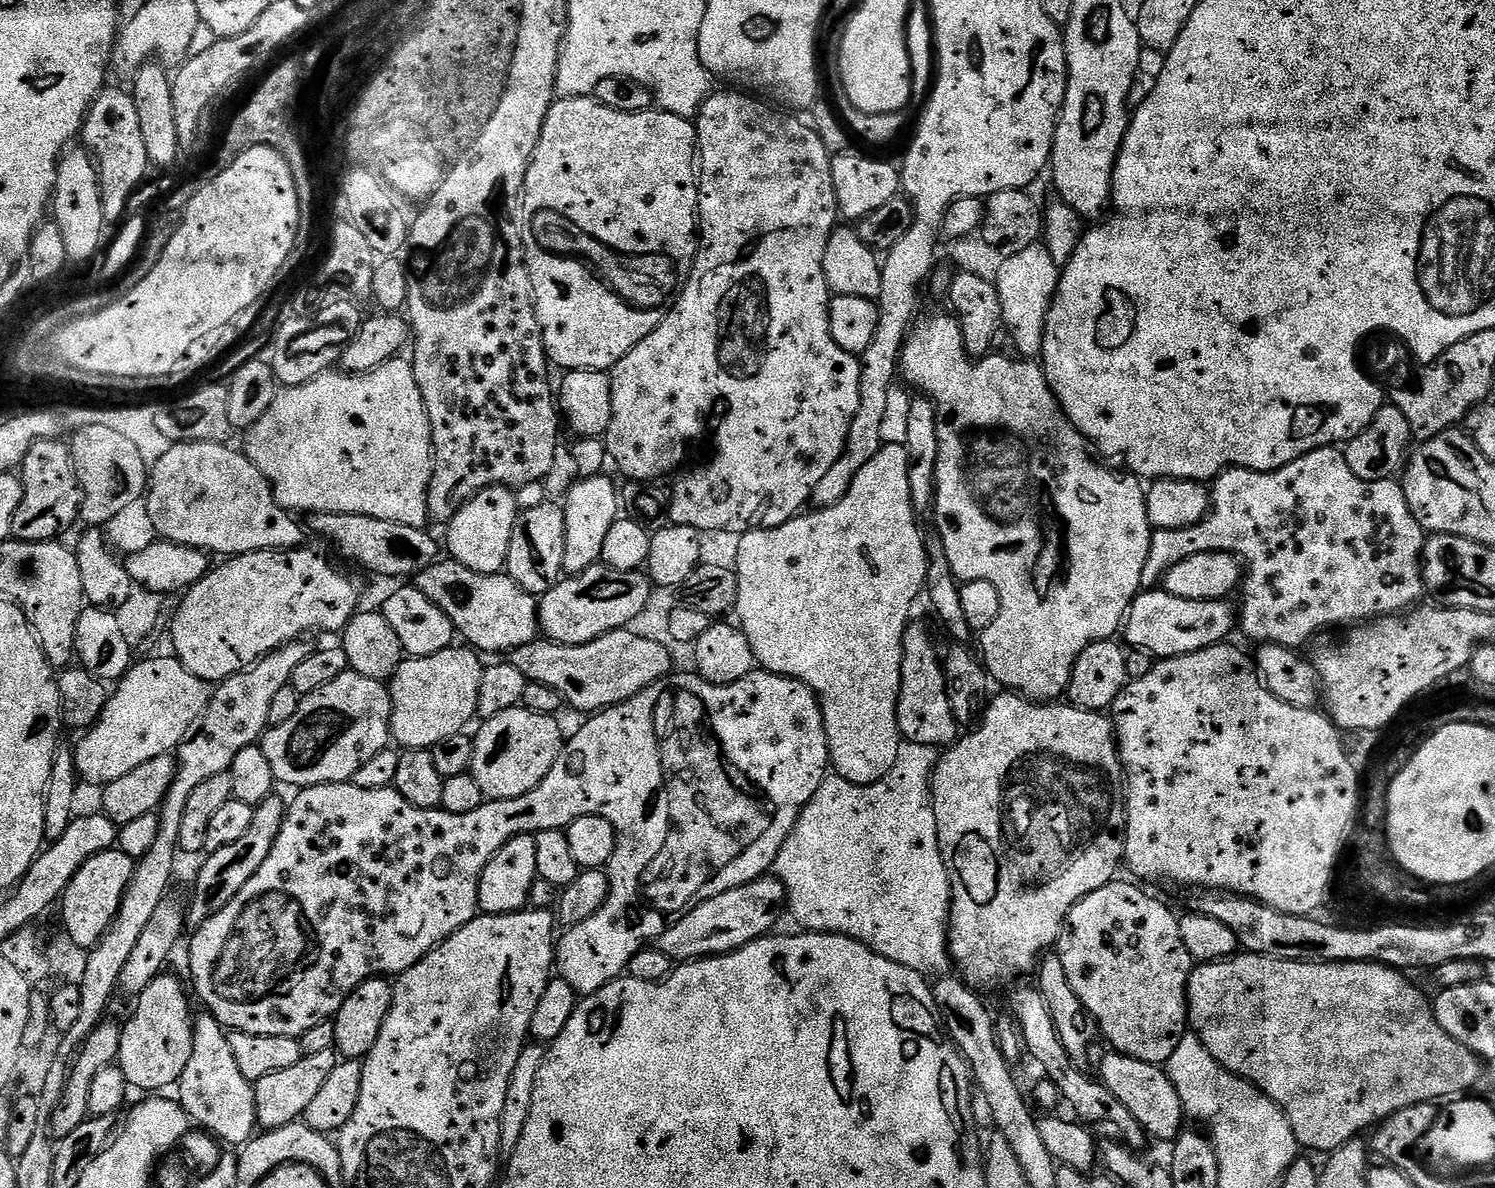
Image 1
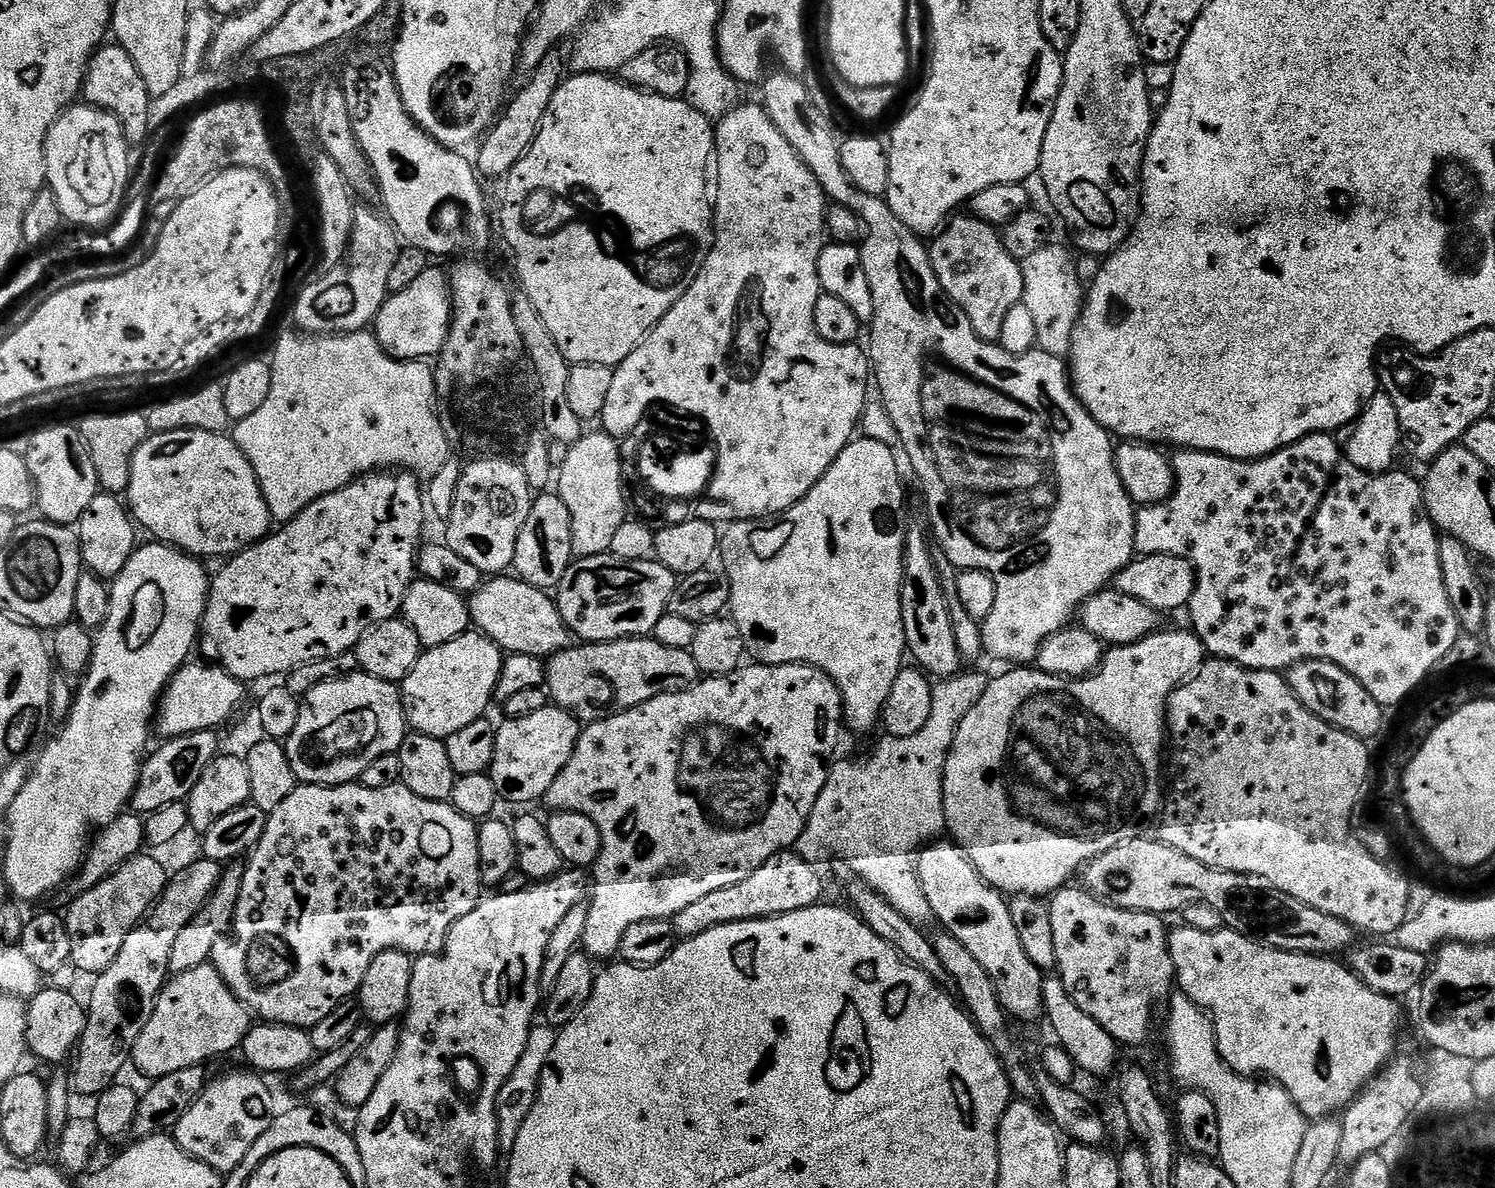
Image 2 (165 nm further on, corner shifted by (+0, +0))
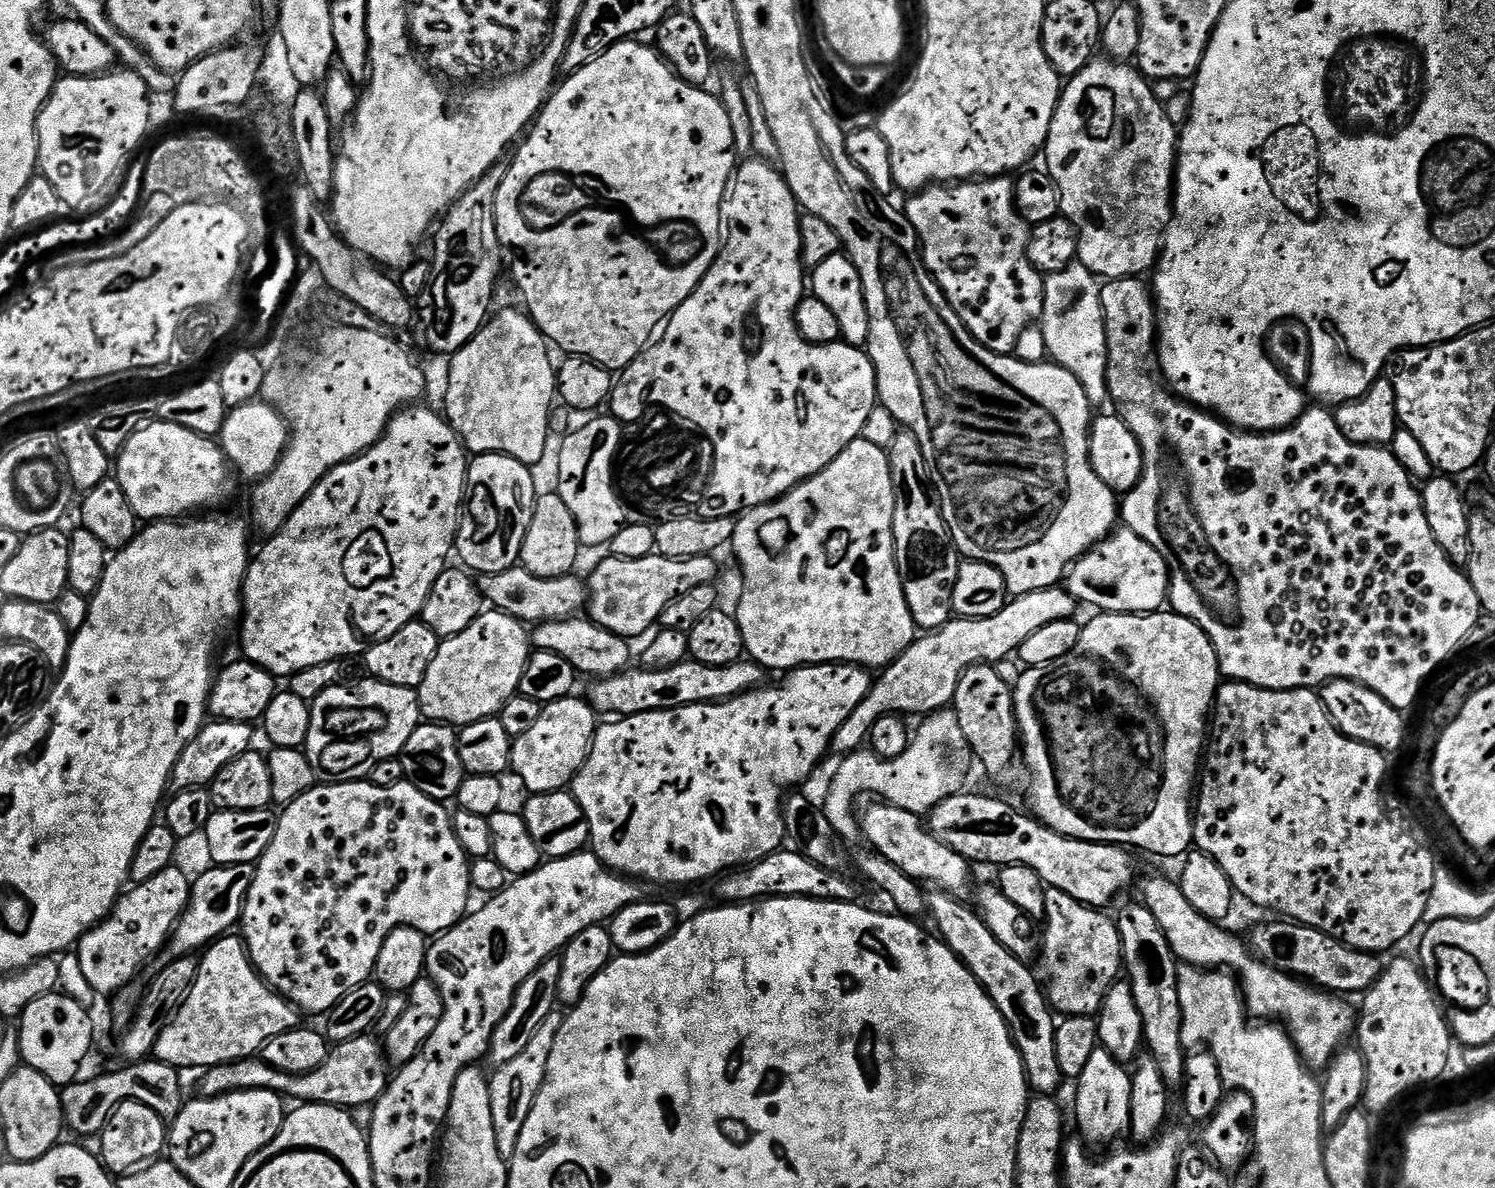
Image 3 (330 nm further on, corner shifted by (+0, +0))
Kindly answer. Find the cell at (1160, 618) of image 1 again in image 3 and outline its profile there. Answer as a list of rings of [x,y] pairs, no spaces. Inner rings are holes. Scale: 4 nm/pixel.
[[[1067,587],[1043,588],[1034,590],[1030,594],[1012,596],[1002,606],[1002,610],[998,610],[998,614],[990,614],[986,618],[953,618],[947,620],[941,628],[925,631],[894,663],[889,664],[879,673],[880,680],[878,676],[870,691],[854,710],[854,714],[850,714],[850,718],[846,718],[846,722],[842,722],[842,726],[838,726],[830,745],[831,751],[833,753],[840,752],[839,754],[857,751],[863,745],[860,743],[863,740],[865,743],[871,737],[874,722],[878,722],[878,718],[883,716],[923,718],[940,711],[941,708],[949,707],[956,699],[958,682],[967,668],[975,664],[999,665],[999,660],[1006,659],[1011,652],[1012,655],[1019,653],[1022,642],[1026,642],[1026,638],[1030,638],[1030,634],[1034,634],[1034,630],[1042,630],[1042,626],[1050,626],[1050,622],[1073,619],[1077,615],[1076,608],[1078,609],[1078,601],[1068,593]]]

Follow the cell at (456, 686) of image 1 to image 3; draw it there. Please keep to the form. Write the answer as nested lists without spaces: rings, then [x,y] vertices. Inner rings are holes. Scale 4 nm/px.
[[[485,610],[462,634],[441,639],[418,689],[425,721],[463,726],[499,717],[502,706],[517,695],[530,655],[530,632],[505,612]]]

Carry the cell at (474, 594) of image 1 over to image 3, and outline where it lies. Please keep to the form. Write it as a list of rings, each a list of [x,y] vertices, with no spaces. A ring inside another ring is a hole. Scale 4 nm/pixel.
[[[588,618],[548,620],[545,624],[535,625],[530,632],[530,644],[533,649],[553,652],[566,658],[566,662],[570,662],[570,666],[574,666],[574,670],[581,677],[617,676],[619,672],[625,671],[634,660],[634,652],[632,656],[632,648],[628,645],[631,643],[625,637],[592,623]]]

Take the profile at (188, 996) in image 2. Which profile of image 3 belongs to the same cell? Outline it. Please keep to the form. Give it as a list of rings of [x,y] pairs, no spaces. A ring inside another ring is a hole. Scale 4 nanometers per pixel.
[[[225,934],[219,940],[212,941],[203,949],[199,962],[196,981],[193,982],[188,997],[158,1038],[154,1049],[155,1059],[177,1070],[207,1070],[219,1064],[234,1064],[238,1060],[255,1057],[264,1044],[270,1042],[270,1038],[278,1038],[278,1034],[286,1034],[286,1030],[301,1027],[301,1013],[262,979],[239,935]]]

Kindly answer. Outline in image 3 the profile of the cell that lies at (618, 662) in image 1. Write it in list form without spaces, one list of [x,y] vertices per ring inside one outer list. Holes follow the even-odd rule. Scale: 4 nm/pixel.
[[[689,658],[678,666],[670,666],[664,670],[632,666],[619,672],[617,676],[597,679],[593,683],[596,685],[586,693],[586,699],[597,713],[613,712],[611,714],[613,717],[623,718],[639,712],[657,712],[663,708],[715,704],[721,700],[729,700],[761,687],[765,683],[764,676],[766,676],[765,668],[751,658],[726,666],[706,666]]]

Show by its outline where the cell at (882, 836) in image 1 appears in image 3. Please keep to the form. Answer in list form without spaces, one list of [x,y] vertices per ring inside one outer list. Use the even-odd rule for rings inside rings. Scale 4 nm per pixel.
[[[941,708],[932,715],[923,717],[919,721],[920,729],[915,729],[914,735],[909,739],[908,749],[898,758],[884,760],[871,750],[857,750],[847,753],[844,760],[836,768],[832,781],[828,784],[828,797],[822,803],[822,811],[830,822],[832,831],[841,841],[847,842],[858,836],[858,816],[856,812],[856,799],[863,792],[873,792],[873,797],[879,798],[885,804],[893,804],[902,810],[910,810],[917,814],[927,814],[932,811],[938,802],[951,796],[959,796],[965,791],[964,779],[968,776],[968,767],[974,764],[974,757],[970,746],[966,742],[966,734],[962,734],[962,726],[958,726],[958,714],[951,708]]]

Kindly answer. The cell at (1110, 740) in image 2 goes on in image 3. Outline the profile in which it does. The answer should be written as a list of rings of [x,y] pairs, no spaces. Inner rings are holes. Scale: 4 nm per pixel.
[[[1171,610],[1143,614],[1134,612],[1096,614],[1088,625],[1085,623],[1081,627],[1078,646],[1074,646],[1070,654],[1066,654],[1057,664],[1046,664],[1043,668],[1025,667],[1023,671],[1024,673],[1014,680],[1012,701],[1016,711],[1022,764],[1028,767],[1027,807],[1031,815],[1050,830],[1075,840],[1141,848],[1152,856],[1183,857],[1194,844],[1192,838],[1194,808],[1190,801],[1193,799],[1194,785],[1198,780],[1198,765],[1206,751],[1206,733],[1210,728],[1209,716],[1216,703],[1216,692],[1222,683],[1218,654],[1206,633],[1190,618],[1180,616]]]

